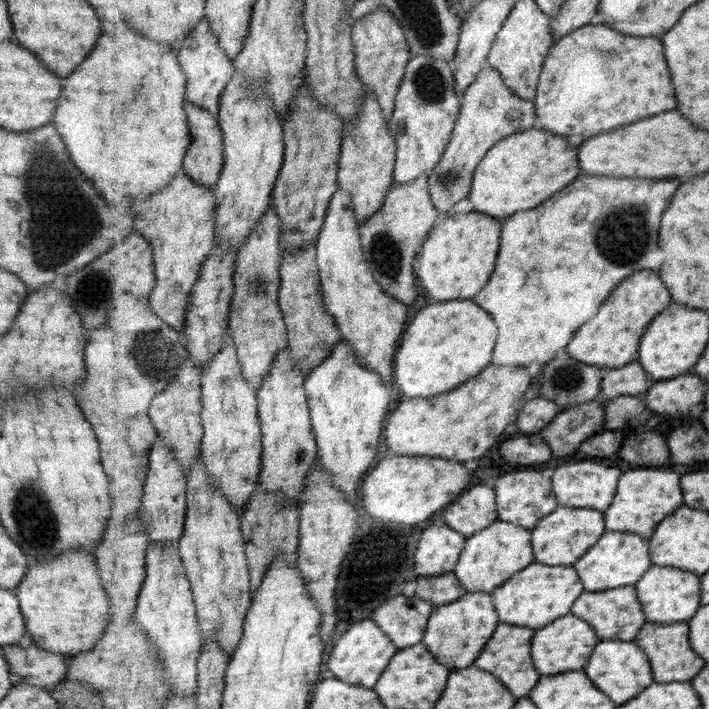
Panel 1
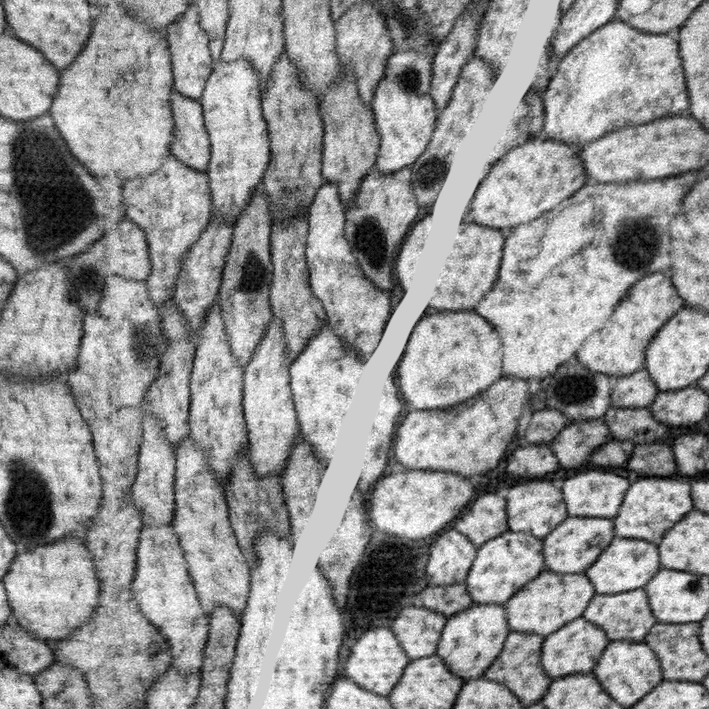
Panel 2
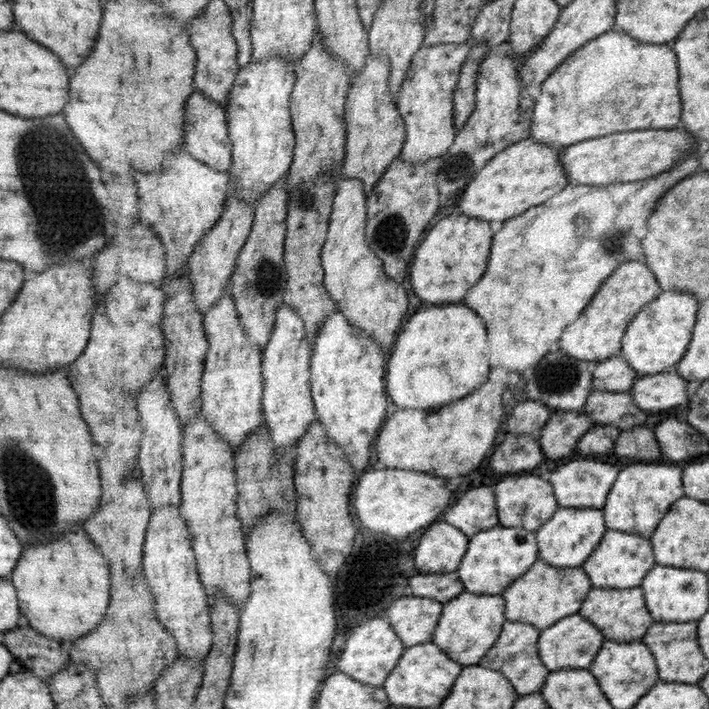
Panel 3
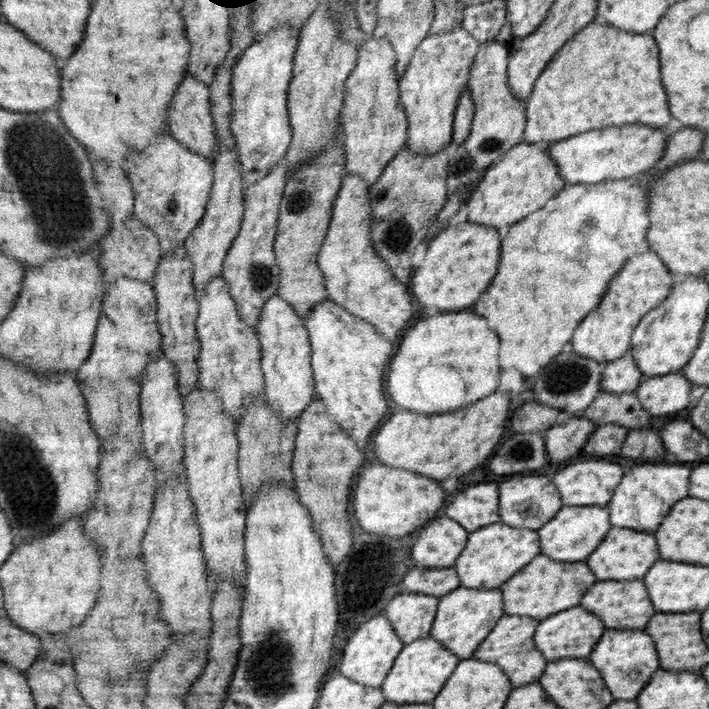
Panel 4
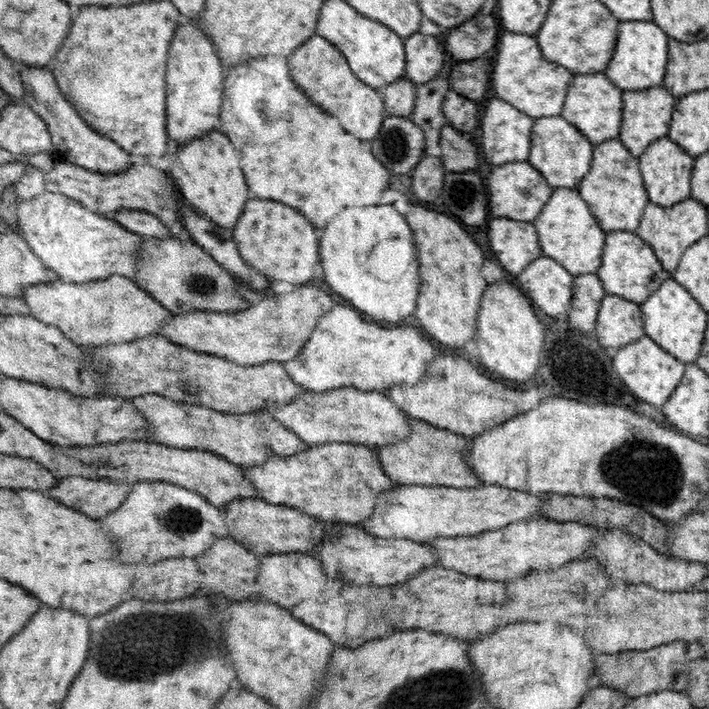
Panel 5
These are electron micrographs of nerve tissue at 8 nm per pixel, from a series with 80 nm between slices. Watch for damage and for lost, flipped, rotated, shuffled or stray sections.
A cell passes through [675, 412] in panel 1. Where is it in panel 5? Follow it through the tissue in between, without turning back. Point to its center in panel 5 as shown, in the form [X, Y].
[424, 55]

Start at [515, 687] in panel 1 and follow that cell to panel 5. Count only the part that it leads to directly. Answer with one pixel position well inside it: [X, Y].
[670, 229]

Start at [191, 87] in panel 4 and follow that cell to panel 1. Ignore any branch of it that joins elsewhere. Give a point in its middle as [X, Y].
[205, 161]

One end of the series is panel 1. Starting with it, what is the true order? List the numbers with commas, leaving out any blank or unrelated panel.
1, 2, 3, 4, 5

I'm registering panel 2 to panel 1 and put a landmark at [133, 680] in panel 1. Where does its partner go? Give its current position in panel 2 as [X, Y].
[124, 670]

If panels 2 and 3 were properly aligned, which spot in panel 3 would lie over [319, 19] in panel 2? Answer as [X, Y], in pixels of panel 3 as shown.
[348, 26]

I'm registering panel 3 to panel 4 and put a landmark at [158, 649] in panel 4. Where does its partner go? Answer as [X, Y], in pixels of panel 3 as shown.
[168, 647]

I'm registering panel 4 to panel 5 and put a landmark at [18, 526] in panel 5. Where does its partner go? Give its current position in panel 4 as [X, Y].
[148, 33]

